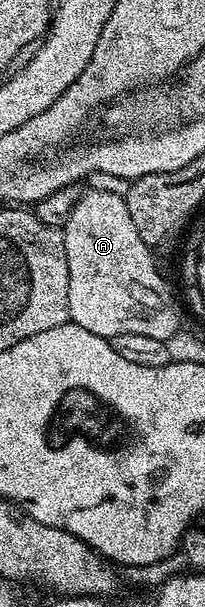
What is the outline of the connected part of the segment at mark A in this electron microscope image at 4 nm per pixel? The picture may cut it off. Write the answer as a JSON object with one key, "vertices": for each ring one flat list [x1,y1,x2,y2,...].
{"vertices":[[86,189,61,233,67,254,68,312,72,323,108,340,119,334,138,334,165,341,183,328,178,297,175,294,173,297,170,286,159,272,151,254,152,247,141,239,124,196]]}

